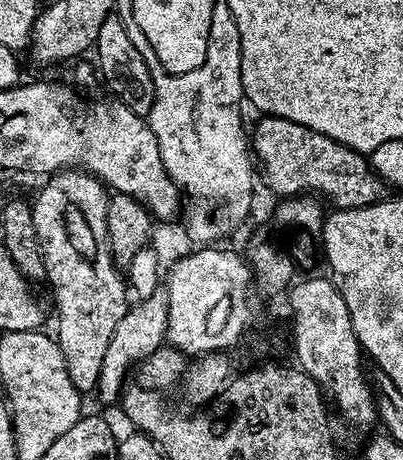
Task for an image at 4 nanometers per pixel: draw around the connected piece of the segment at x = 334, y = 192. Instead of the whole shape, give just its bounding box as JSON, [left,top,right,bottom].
[249,115,385,209]

